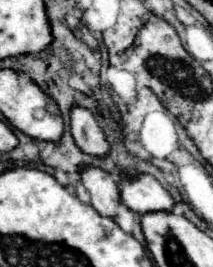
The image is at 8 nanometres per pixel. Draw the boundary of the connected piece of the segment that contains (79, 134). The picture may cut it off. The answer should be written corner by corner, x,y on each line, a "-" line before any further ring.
74,106
70,112
70,120
72,120
72,136
78,144
78,148
90,156
106,158
110,144
104,138
104,132
98,126
92,112

